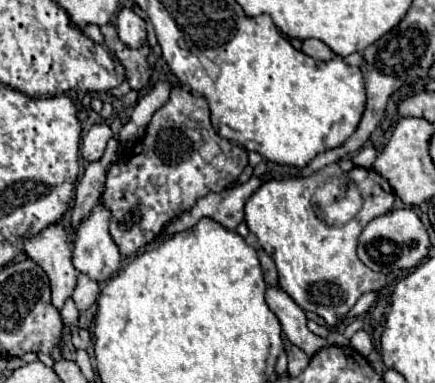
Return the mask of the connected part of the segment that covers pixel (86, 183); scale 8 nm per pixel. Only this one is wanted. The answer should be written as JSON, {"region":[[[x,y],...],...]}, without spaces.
{"region":[[[111,139],[105,147],[103,157],[95,163],[89,163],[81,181],[77,183],[75,207],[73,207],[73,219],[71,219],[73,227],[77,227],[81,223],[81,219],[91,213],[93,205],[101,197],[107,173],[109,173],[111,165],[115,165],[115,161],[117,161],[117,145],[119,145],[117,139]]]}

